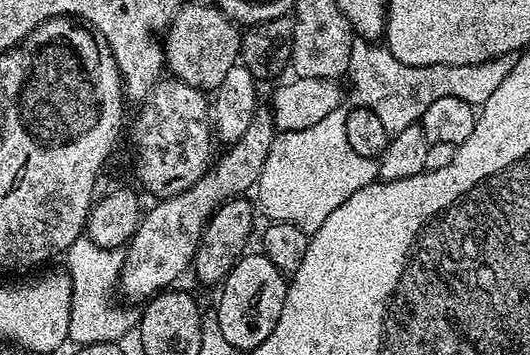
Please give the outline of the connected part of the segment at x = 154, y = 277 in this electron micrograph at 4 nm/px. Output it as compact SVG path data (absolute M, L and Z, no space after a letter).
M265 108L258 109L247 132L243 132L241 139L232 143L226 149L229 151L221 159L218 157L210 165L208 172L191 188L187 188L187 192L160 199L153 204L157 206L151 207L150 210L148 207L144 211L141 221L137 224L137 231L133 233L124 251L125 263L121 266L120 295L122 293L125 297L139 302L148 300L154 294L170 289L176 283L173 281L184 270L188 271L192 267L206 221L222 202L244 195L256 187L274 137L272 113Z

